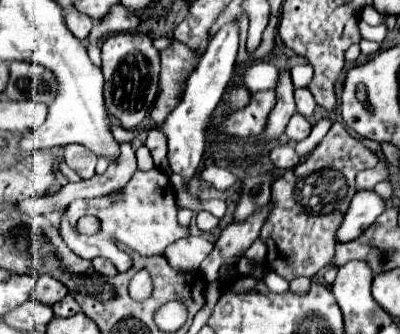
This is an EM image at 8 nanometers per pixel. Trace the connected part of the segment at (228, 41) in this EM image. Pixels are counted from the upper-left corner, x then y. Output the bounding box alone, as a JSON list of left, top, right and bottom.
[112,20,240,218]

